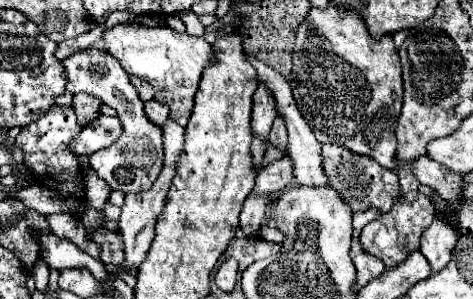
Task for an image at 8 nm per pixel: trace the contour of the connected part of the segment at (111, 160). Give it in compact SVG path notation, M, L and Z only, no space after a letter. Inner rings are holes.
M95 48L79 50L65 58L63 64L67 76L67 92L87 92L101 98L105 104L117 110L119 120L123 122L121 140L101 152L95 152L89 158L93 172L103 178L111 190L121 190L123 194L149 190L163 168L163 134L159 126L147 120L143 112L143 102L139 100L137 90L129 82L129 74L121 68L121 64L117 64L117 60L113 60L113 56L109 56L109 52L101 52Z

